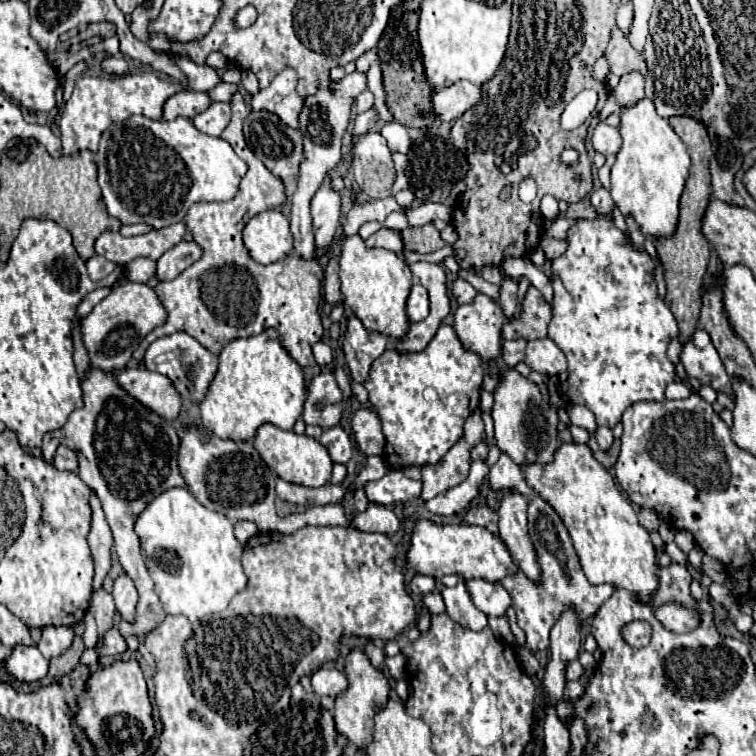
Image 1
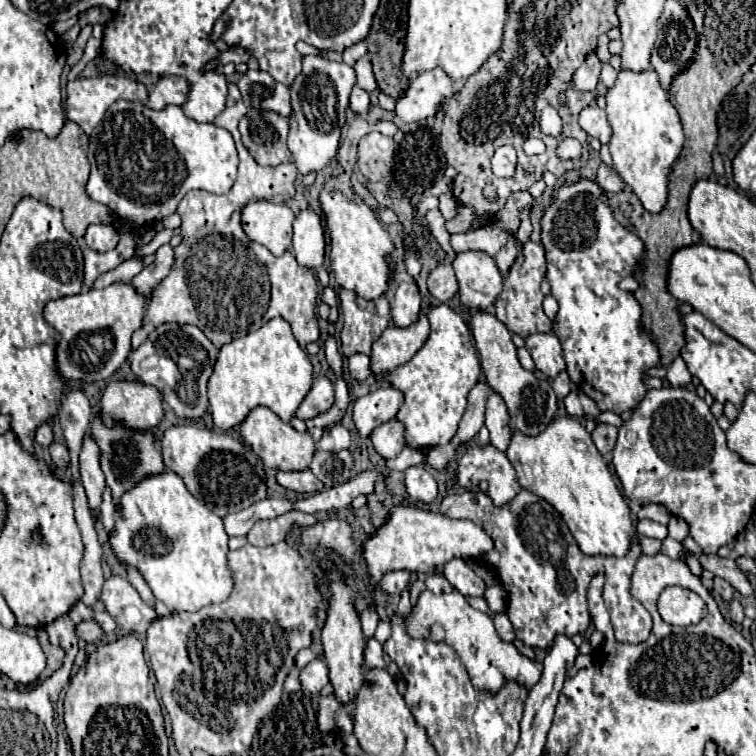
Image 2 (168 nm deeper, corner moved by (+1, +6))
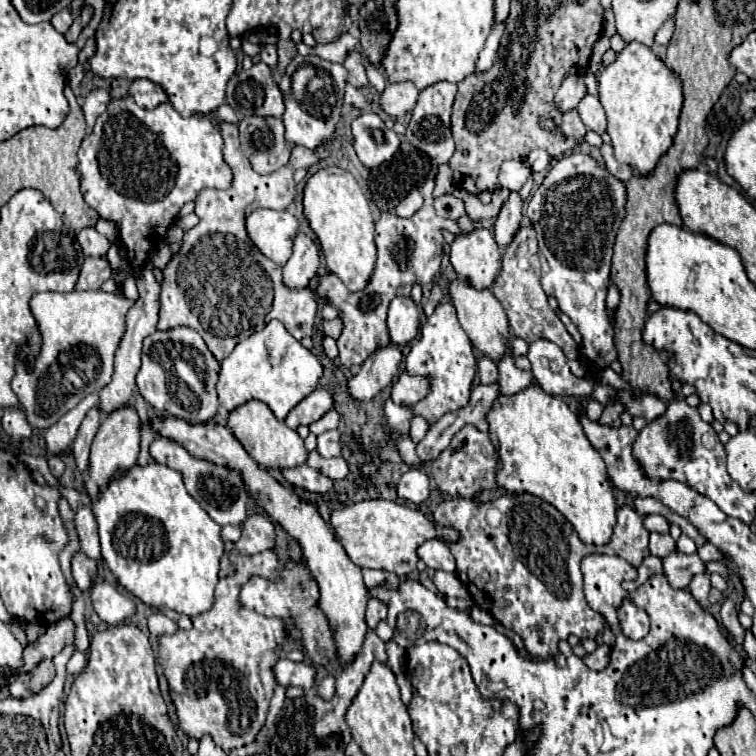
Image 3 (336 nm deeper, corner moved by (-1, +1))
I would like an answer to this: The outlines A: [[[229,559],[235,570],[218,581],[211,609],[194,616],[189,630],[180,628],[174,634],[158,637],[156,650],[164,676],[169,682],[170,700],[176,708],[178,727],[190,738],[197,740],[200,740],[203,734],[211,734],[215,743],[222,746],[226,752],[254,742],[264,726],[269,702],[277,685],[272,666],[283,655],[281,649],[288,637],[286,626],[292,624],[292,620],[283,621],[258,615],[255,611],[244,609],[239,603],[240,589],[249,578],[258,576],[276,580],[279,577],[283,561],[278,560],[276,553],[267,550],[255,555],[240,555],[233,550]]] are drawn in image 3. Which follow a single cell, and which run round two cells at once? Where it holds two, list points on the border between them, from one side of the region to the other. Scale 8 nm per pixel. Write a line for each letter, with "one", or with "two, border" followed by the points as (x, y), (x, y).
A: one

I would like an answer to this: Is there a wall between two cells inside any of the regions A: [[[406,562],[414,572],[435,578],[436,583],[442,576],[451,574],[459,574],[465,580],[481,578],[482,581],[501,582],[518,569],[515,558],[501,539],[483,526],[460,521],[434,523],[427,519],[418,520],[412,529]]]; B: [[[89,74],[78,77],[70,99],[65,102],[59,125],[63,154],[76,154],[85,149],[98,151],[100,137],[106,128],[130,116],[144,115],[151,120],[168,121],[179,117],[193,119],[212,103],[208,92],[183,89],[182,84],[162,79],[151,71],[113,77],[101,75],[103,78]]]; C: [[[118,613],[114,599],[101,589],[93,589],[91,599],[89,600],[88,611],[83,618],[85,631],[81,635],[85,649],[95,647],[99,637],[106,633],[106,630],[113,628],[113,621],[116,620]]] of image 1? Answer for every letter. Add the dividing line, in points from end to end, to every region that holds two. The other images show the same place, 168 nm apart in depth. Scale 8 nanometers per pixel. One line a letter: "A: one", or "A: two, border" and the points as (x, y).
A: one
B: two, border (183, 89), (174, 93), (163, 104), (161, 112), (163, 118)
C: two, border (88, 610), (95, 619), (99, 636)

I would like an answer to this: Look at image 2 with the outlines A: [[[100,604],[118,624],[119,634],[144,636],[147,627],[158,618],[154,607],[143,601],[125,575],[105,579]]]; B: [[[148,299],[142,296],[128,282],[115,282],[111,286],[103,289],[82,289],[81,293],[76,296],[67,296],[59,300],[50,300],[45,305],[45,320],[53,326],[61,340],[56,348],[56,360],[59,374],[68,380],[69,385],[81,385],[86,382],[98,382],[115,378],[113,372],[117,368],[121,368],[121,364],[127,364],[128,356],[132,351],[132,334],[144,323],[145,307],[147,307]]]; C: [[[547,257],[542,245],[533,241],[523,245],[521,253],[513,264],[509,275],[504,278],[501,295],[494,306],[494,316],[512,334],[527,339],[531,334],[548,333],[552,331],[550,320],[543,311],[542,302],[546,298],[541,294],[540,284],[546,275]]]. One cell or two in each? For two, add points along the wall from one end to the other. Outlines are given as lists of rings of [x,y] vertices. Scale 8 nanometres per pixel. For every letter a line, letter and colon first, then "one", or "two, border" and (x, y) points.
A: one
B: one
C: one

